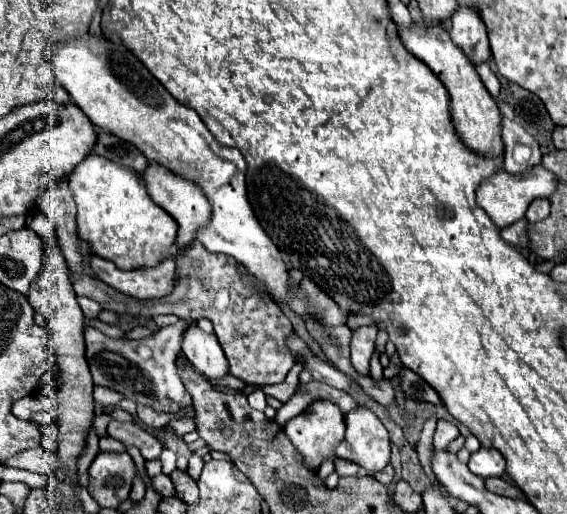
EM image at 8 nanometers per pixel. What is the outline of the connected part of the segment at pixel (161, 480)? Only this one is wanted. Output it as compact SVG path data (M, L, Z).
M162 474L162 476L152 478L152 484L154 484L154 488L156 488L164 498L168 498L168 496L174 496L174 494L176 494L172 480L170 480L168 476L164 476L164 474Z

